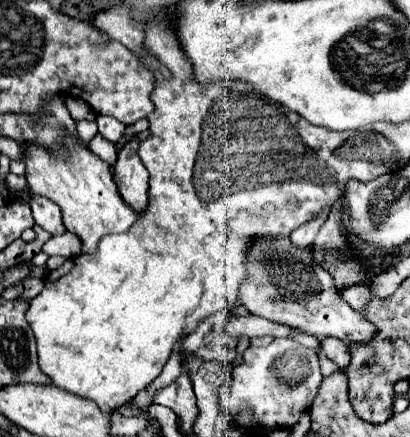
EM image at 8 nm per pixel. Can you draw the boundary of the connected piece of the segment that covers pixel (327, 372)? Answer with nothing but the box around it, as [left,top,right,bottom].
[317,344,337,377]

